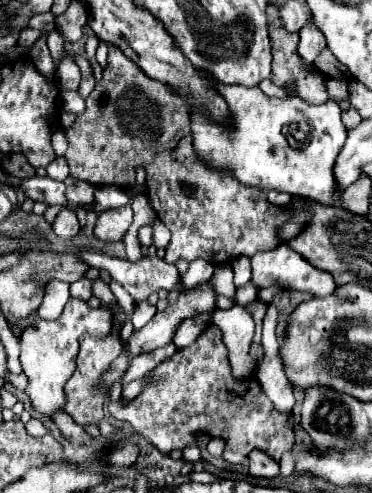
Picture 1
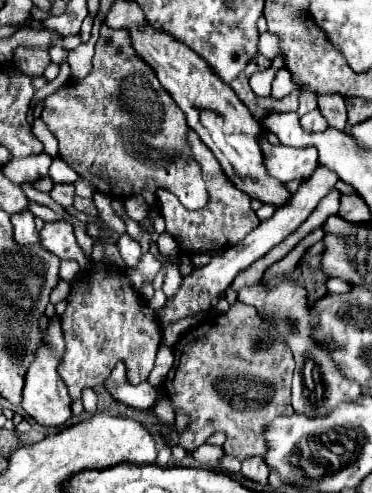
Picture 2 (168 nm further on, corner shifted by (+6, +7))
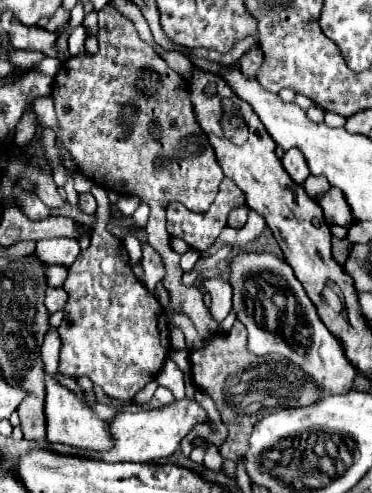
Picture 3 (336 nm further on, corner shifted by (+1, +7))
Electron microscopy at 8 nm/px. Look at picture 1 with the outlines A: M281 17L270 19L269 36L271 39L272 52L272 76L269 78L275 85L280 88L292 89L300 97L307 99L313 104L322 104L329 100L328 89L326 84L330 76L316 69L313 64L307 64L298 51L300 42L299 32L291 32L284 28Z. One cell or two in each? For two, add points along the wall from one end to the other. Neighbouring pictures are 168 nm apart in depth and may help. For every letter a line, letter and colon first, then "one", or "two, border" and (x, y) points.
A: one

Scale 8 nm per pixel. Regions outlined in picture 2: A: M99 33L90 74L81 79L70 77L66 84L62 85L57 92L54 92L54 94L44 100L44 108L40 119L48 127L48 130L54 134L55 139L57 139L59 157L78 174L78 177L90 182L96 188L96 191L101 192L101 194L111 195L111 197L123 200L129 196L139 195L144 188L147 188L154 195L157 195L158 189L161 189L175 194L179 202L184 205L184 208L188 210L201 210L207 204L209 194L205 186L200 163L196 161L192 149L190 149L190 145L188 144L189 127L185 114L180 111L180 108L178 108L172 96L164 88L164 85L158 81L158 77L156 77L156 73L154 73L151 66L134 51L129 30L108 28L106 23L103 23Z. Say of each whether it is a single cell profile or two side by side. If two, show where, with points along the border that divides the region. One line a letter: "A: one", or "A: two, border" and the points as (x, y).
A: one

